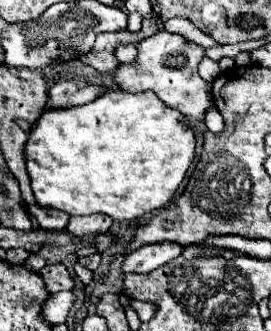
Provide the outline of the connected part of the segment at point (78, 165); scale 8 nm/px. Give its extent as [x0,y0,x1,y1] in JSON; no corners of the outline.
[26,91,196,221]

